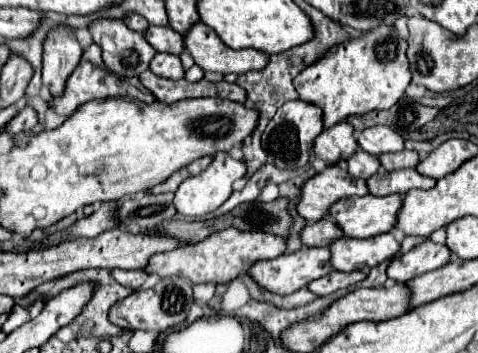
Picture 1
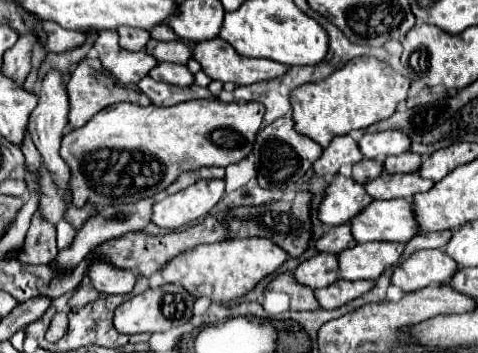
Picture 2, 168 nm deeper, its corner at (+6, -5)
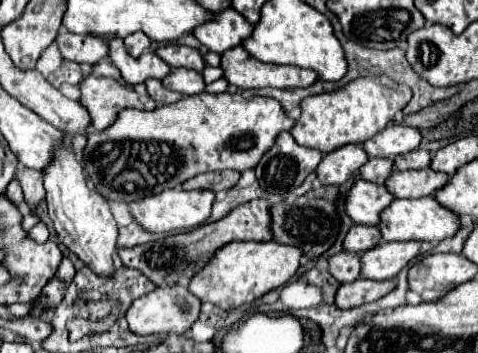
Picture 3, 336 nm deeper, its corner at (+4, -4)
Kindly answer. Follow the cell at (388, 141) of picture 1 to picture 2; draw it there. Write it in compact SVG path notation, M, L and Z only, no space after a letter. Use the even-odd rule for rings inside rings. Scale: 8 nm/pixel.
M401 131L365 133L359 141L359 149L367 159L385 159L387 155L401 155L409 151L411 139Z

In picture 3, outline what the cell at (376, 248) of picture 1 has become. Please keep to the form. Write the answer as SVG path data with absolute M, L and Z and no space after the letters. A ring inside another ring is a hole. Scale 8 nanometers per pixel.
M381 242L361 254L361 276L369 280L389 280L417 254L425 254L427 250L431 250L427 242Z

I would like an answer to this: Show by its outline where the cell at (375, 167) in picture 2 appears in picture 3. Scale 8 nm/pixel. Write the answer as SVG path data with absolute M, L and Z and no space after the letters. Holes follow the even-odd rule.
M369 158L361 166L361 178L373 184L383 184L383 180L393 172L393 160L389 158Z

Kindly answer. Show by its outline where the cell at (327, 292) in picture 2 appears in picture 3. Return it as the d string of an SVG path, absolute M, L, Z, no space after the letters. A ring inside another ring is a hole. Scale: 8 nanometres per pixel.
M359 278L351 284L341 284L339 286L339 290L335 294L335 306L355 308L355 306L361 306L365 302L375 302L381 296L385 296L387 292L391 292L391 288L395 288L395 280L375 282L375 280Z

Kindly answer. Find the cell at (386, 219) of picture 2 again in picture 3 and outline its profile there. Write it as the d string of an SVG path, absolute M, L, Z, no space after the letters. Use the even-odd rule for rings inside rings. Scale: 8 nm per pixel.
M423 196L417 200L393 200L383 212L377 224L383 242L391 240L423 240L423 242L441 242L453 236L459 230L457 214L441 208L441 204L433 196Z

